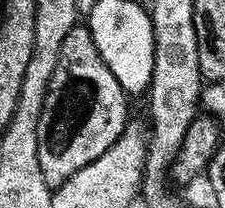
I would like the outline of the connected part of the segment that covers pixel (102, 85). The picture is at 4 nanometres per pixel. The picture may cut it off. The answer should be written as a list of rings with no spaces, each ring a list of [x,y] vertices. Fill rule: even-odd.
[[[89,24],[74,25],[72,31],[68,31],[68,35],[60,47],[60,59],[50,80],[38,124],[40,171],[48,184],[57,187],[67,181],[76,171],[80,171],[80,167],[93,166],[100,159],[100,155],[107,153],[118,142],[119,137],[125,132],[128,118],[131,116],[126,101],[128,101],[128,95],[120,87],[116,75],[112,75],[108,63],[104,63],[90,34]]]

